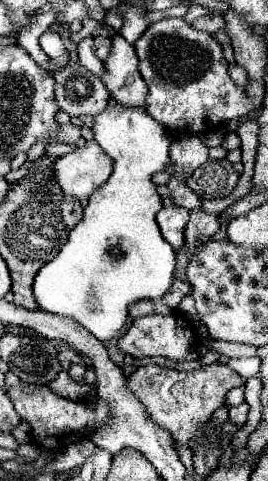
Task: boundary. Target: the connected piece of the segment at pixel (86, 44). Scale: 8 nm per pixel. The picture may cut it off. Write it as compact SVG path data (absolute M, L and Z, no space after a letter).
M92 37L82 39L82 41L78 43L78 59L80 59L80 65L82 65L86 71L90 71L90 73L96 75L96 77L102 77L102 73L104 73L104 63L94 55L92 47L94 47L94 39L92 39Z

